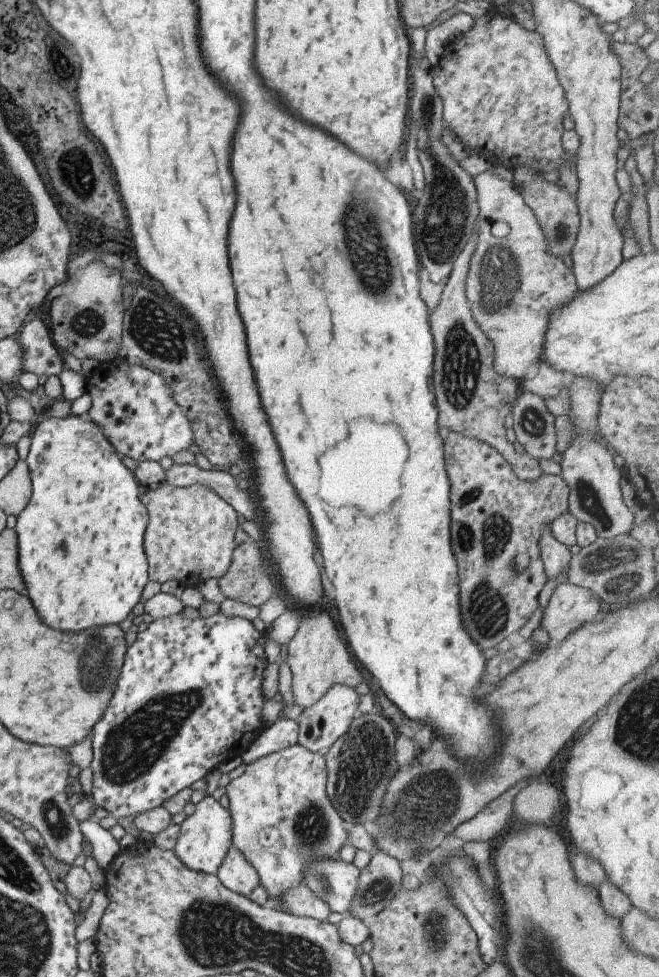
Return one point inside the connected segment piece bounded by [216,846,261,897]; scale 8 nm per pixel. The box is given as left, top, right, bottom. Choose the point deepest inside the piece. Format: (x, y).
(236, 873)

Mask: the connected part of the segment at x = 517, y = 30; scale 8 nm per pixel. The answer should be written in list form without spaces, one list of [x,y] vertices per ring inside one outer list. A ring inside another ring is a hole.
[[[490,10],[480,18],[476,18],[474,26],[465,34],[459,35],[456,39],[450,39],[444,46],[443,55],[439,62],[432,68],[432,76],[434,76],[433,84],[436,92],[441,96],[443,102],[443,120],[454,134],[458,135],[458,140],[464,143],[464,146],[470,150],[470,155],[484,155],[486,160],[492,166],[505,164],[507,168],[516,170],[518,166],[528,166],[534,168],[539,176],[544,180],[554,184],[562,184],[560,174],[558,174],[558,164],[566,160],[568,153],[562,148],[561,136],[564,132],[562,120],[569,112],[569,104],[565,95],[565,90],[558,80],[556,68],[550,62],[548,54],[546,54],[546,46],[542,36],[536,30],[527,30],[516,22],[511,16],[504,16],[498,10]]]

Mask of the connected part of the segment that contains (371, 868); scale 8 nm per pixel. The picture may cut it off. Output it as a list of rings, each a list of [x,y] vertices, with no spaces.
[[[378,851],[371,856],[367,866],[361,868],[358,876],[350,916],[367,922],[390,904],[403,888],[400,862],[386,851]]]

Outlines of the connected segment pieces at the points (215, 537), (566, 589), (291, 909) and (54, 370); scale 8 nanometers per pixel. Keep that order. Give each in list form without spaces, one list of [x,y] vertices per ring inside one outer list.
[[[167,482],[157,489],[150,489],[148,487],[143,488],[140,494],[140,500],[146,506],[148,510],[149,522],[144,534],[144,554],[146,554],[146,560],[148,560],[148,580],[164,584],[167,580],[177,580],[181,585],[185,587],[198,587],[199,583],[208,580],[208,578],[215,578],[218,580],[222,574],[226,574],[226,570],[230,568],[230,562],[232,562],[232,554],[236,546],[236,531],[239,529],[238,513],[234,510],[233,506],[230,506],[226,500],[220,498],[216,492],[212,492],[206,484],[195,484],[189,487],[177,487]]]
[[[568,581],[561,582],[544,608],[540,628],[547,632],[551,644],[554,640],[562,642],[580,626],[596,622],[600,612],[598,601],[590,589]]]
[[[296,886],[286,890],[286,894],[280,894],[282,898],[278,898],[278,904],[275,906],[282,906],[286,912],[301,916],[312,917],[322,921],[328,921],[330,916],[330,906],[318,898],[310,888],[305,886]]]
[[[35,317],[24,324],[20,333],[20,344],[24,348],[24,372],[38,376],[59,376],[66,367],[59,351],[51,339],[51,331],[40,318]]]

